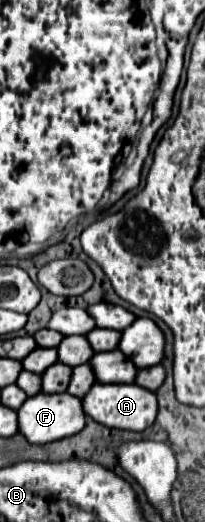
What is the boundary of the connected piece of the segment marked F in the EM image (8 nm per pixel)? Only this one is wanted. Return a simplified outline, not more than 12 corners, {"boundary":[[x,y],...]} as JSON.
{"boundary":[[35,394],[23,402],[19,432],[33,444],[85,426],[81,398]]}

